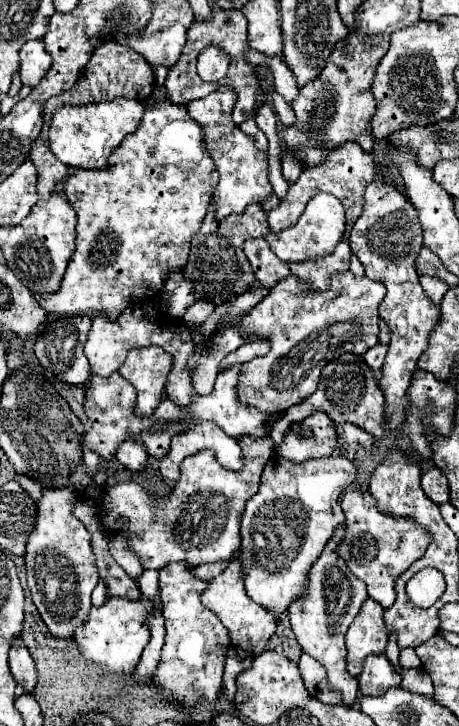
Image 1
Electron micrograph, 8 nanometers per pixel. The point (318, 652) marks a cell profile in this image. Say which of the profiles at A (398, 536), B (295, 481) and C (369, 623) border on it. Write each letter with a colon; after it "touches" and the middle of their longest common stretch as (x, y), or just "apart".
A: touches (347, 565)
B: touches (311, 566)
C: touches (345, 643)

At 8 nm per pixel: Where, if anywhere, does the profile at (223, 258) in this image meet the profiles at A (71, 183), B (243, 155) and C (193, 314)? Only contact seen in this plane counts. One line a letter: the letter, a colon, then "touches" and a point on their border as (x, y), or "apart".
A: touches (195, 235)
B: touches (231, 213)
C: touches (208, 300)

